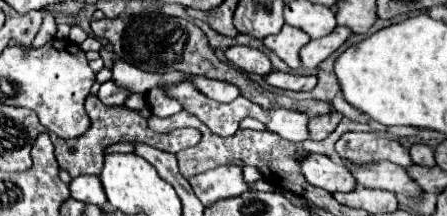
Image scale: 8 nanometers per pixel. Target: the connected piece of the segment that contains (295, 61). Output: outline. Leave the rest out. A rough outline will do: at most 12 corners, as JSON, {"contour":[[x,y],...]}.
{"contour":[[289,24],[263,44],[289,68],[301,68],[299,50],[311,38]]}

